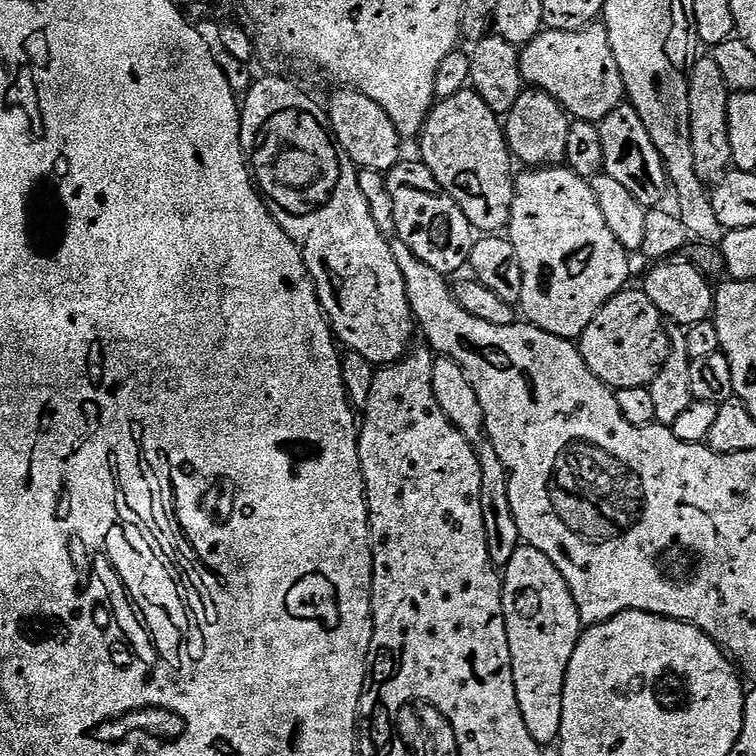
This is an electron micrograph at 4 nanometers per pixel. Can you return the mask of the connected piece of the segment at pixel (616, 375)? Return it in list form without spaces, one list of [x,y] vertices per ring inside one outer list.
[[[644,291],[619,292],[614,298],[610,298],[610,302],[606,302],[606,306],[602,306],[602,310],[598,310],[598,314],[594,314],[594,322],[590,322],[590,326],[586,326],[586,330],[578,338],[578,347],[586,366],[613,390],[630,386],[648,387],[658,370],[662,370],[668,357],[668,335],[664,329],[664,321],[665,317],[661,316],[658,306],[650,302]]]

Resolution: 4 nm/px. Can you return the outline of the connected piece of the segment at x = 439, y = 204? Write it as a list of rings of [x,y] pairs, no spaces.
[[[401,159],[388,173],[388,189],[390,199],[394,201],[395,235],[426,266],[434,266],[434,270],[445,274],[456,272],[468,264],[472,248],[477,242],[472,223],[462,214],[458,202],[450,198],[448,191],[430,174],[430,170],[419,159]]]

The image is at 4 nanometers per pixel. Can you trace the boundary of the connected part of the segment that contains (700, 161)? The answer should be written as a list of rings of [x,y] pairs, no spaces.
[[[704,54],[700,61],[691,65],[688,73],[688,93],[690,94],[690,143],[694,146],[694,170],[705,182],[719,181],[725,172],[732,168],[730,154],[730,126],[726,122],[726,106],[730,89],[722,78],[722,70],[718,70],[718,62],[712,60],[711,55]]]

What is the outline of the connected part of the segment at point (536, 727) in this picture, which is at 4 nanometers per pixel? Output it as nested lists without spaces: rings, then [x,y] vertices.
[[[521,546],[514,558],[503,565],[502,583],[504,585],[504,617],[506,618],[506,634],[510,642],[510,658],[514,670],[514,690],[518,694],[518,706],[522,710],[522,722],[526,722],[526,730],[530,730],[530,738],[534,738],[542,746],[555,745],[562,730],[562,694],[566,682],[566,670],[570,666],[570,658],[580,641],[582,621],[578,614],[578,606],[566,586],[566,578],[542,554],[542,550]]]

